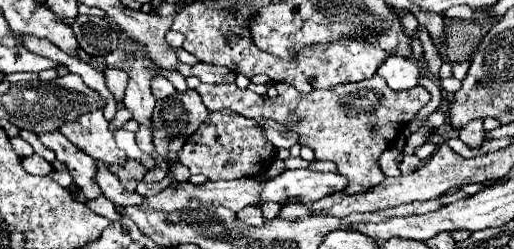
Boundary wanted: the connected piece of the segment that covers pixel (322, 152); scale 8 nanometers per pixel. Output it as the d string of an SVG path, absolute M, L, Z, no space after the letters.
M379 75L359 83L341 83L331 89L313 89L307 95L289 83L279 83L279 95L267 101L249 89L237 89L235 83L199 83L197 93L209 111L233 109L251 119L267 117L299 133L301 145L311 147L317 161L333 161L337 173L347 177L347 187L343 189L347 195L357 195L383 183L385 175L377 163L379 155L395 143L399 131L431 99L429 91L421 85L409 91L391 91Z

